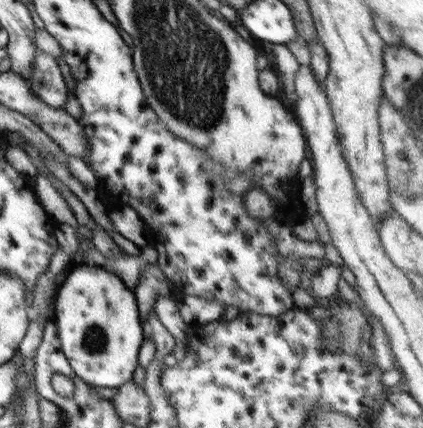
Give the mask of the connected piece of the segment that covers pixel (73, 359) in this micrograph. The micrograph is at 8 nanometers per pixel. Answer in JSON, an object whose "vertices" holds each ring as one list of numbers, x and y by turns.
{"vertices":[[71,266,52,303,51,318,58,329,62,352,83,382,92,388,119,389,124,383,133,380,133,372,139,365,138,350,144,342,143,328,136,295,120,277,100,266]]}

